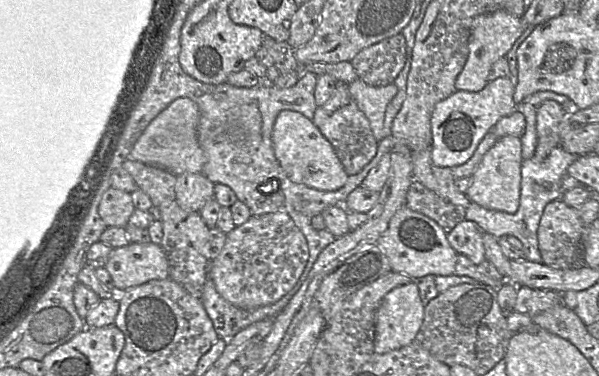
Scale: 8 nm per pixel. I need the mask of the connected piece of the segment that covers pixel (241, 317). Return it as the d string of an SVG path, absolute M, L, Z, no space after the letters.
M208 278L202 289L201 300L218 336L228 340L255 322L275 318L296 293L290 291L273 304L246 310L225 300Z

